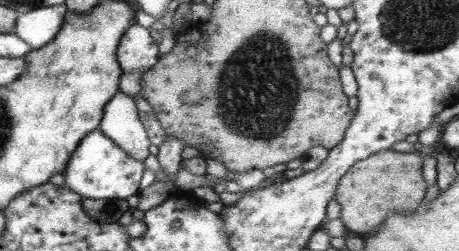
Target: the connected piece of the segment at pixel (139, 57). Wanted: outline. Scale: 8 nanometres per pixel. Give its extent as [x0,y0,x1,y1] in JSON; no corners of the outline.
[116,21,159,73]

